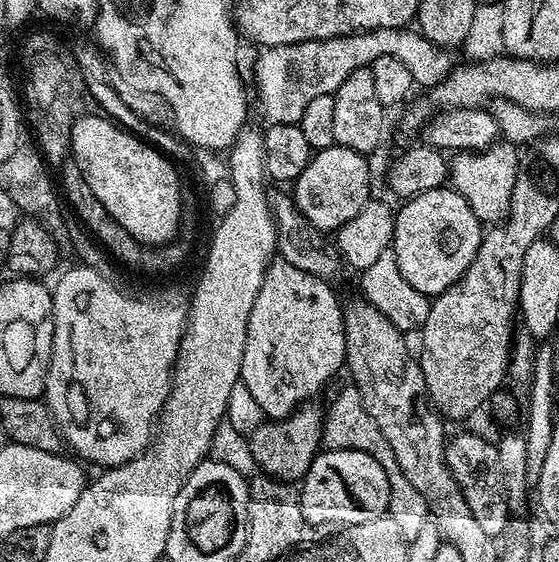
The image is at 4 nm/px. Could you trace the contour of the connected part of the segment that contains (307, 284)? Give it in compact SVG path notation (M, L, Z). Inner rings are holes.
M273 259L265 269L265 278L247 319L240 384L243 389L245 385L250 399L266 413L266 418L286 418L302 403L308 402L308 397L315 396L324 387L325 381L342 372L345 364L343 305L340 300L337 302L333 288L330 282L301 271L295 263Z

